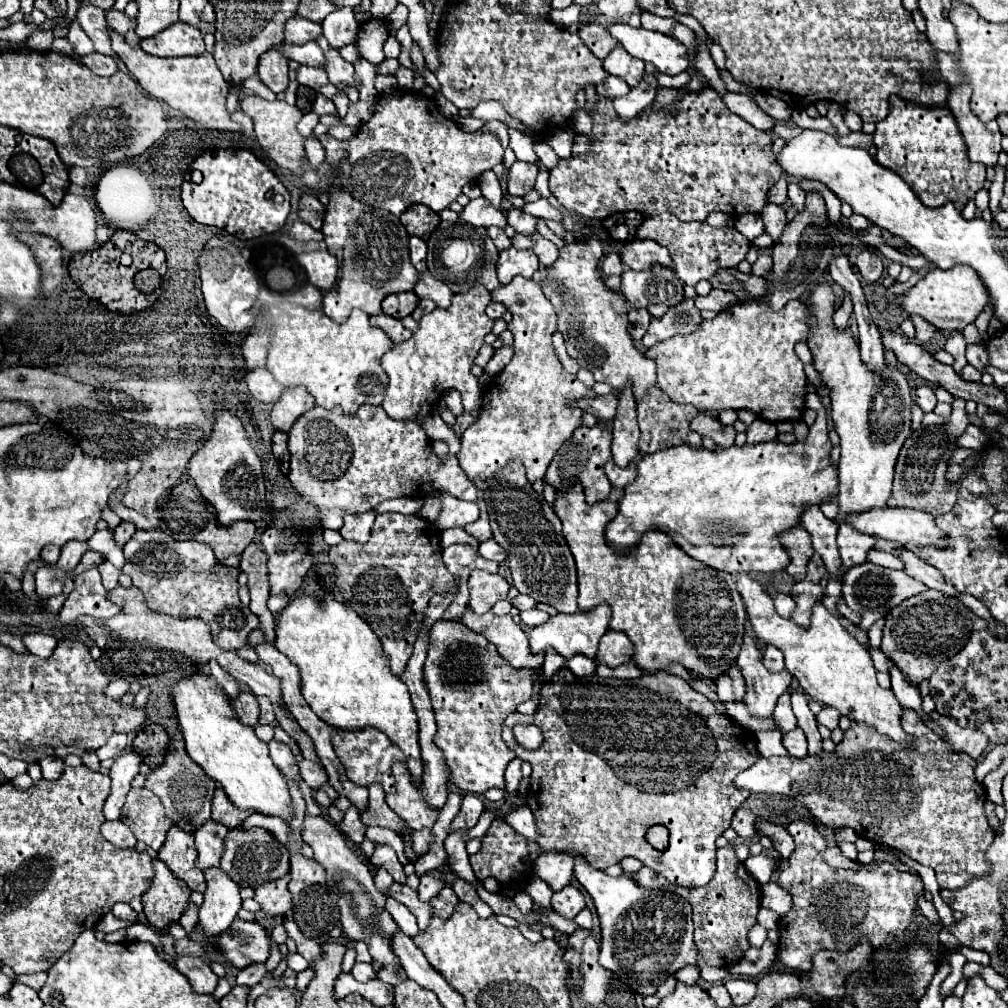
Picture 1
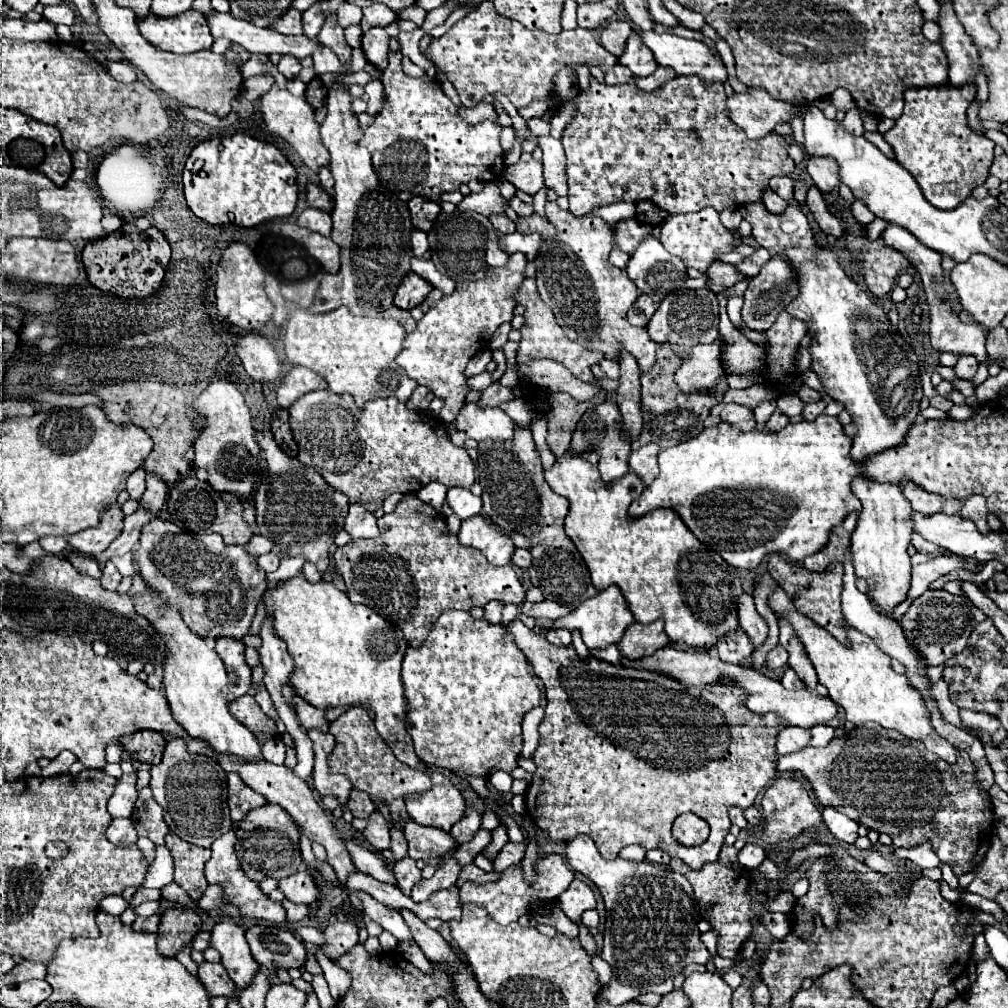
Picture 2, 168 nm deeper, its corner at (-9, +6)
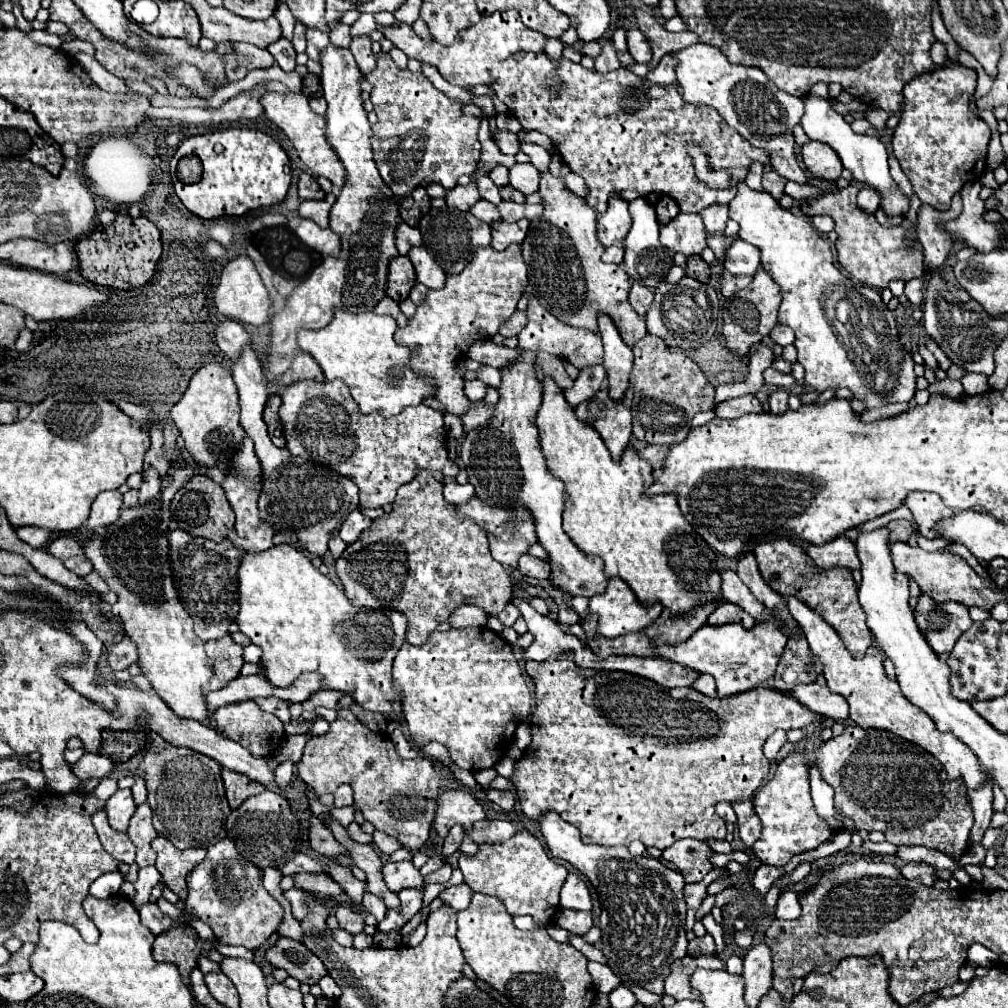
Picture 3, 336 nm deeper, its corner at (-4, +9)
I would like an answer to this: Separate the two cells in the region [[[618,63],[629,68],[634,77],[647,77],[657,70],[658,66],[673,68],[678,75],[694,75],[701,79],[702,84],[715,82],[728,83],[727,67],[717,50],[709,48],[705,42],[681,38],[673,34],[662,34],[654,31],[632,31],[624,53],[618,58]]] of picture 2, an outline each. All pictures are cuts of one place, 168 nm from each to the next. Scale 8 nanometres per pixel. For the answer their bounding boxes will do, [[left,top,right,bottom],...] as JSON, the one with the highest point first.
[[618,31,660,77],[638,31,728,85]]

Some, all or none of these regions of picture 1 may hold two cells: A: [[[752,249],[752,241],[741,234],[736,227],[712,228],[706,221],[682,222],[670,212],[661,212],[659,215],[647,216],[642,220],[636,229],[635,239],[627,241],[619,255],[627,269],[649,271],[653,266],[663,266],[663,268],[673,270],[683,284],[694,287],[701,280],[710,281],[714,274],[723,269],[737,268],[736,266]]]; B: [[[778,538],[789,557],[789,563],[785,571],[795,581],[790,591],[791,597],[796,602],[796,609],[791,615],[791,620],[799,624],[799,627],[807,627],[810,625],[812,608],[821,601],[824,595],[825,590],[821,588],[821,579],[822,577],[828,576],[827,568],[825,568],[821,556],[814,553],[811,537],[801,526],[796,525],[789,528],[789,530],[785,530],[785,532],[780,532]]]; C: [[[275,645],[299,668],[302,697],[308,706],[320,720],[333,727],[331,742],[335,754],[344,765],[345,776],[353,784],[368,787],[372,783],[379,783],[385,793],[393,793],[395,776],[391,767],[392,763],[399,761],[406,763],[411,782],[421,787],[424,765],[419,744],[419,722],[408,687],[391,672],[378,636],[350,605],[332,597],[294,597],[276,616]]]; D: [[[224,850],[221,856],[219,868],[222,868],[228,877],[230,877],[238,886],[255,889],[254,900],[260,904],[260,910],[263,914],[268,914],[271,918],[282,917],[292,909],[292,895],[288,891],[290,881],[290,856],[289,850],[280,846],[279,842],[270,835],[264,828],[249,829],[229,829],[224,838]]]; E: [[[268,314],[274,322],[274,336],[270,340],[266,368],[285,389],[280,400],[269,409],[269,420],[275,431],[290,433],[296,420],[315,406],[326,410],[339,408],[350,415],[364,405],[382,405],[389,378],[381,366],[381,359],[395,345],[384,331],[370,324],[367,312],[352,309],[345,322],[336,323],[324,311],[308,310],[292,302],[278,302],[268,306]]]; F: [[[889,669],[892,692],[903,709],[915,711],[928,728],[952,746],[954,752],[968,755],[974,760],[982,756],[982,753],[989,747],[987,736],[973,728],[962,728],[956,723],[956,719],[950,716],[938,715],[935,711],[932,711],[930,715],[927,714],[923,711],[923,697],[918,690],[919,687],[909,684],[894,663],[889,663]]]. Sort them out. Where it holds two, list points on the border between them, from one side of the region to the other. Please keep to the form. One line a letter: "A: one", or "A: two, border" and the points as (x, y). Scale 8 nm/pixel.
A: two, border (635, 239), (649, 238), (663, 245), (671, 255), (673, 269)
B: two, border (815, 553), (806, 564), (805, 575), (795, 583)
C: two, border (334, 730), (336, 728), (354, 729), (366, 726), (377, 728), (402, 753), (405, 762)
D: two, border (288, 874), (281, 875), (254, 888)
E: two, border (285, 389), (287, 387), (303, 387), (312, 396), (315, 405)
F: two, border (929, 715), (928, 717), (941, 727), (943, 736)

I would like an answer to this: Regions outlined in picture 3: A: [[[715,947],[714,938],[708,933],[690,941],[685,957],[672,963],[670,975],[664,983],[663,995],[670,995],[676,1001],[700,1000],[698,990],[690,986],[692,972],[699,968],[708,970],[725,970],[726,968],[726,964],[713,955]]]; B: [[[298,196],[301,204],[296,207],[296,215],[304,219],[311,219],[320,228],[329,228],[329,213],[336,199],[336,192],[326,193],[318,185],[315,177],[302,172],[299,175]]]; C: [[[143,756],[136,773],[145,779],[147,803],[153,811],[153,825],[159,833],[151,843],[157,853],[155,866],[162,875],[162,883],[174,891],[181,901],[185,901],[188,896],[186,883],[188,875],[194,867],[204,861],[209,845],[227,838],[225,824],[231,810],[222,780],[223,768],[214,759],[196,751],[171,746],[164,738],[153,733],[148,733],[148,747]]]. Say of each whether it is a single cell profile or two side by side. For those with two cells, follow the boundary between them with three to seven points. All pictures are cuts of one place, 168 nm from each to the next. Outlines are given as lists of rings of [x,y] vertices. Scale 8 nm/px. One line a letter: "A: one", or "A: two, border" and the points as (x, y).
A: two, border (712, 954), (699, 955), (687, 955)
B: two, border (326, 193), (321, 199), (301, 200)
C: two, border (159, 834), (168, 838), (179, 849), (189, 847), (206, 849)

